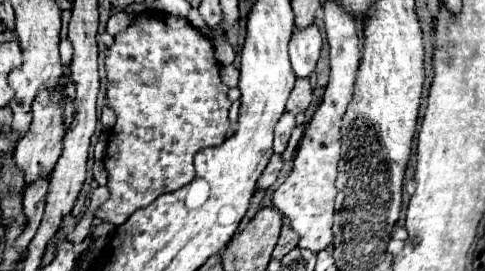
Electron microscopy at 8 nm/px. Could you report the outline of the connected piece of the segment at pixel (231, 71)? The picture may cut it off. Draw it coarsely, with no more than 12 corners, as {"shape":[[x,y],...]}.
{"shape":[[222,66],[222,82],[226,86],[238,84],[240,72],[236,66]]}

